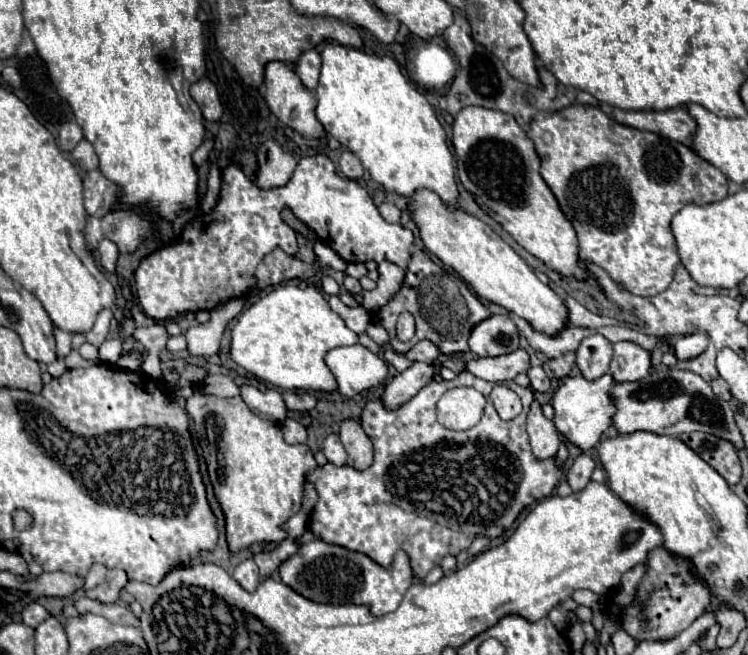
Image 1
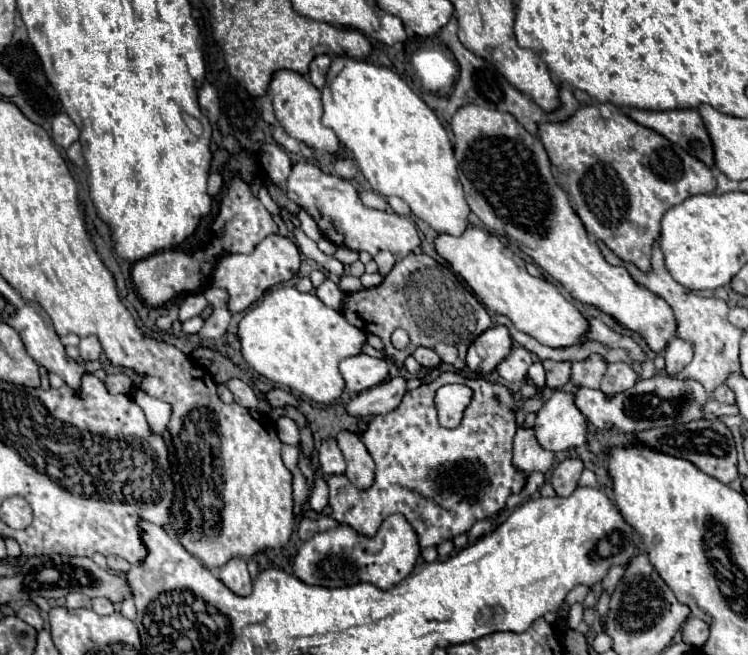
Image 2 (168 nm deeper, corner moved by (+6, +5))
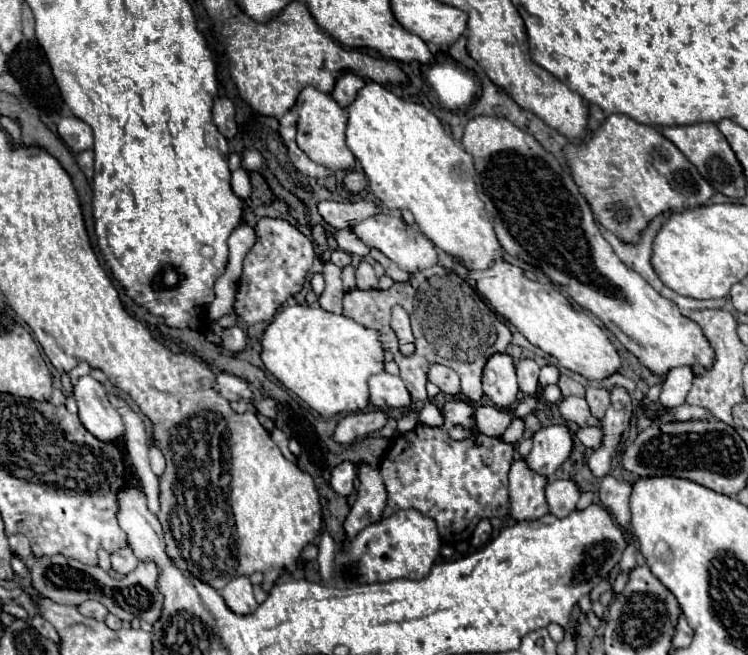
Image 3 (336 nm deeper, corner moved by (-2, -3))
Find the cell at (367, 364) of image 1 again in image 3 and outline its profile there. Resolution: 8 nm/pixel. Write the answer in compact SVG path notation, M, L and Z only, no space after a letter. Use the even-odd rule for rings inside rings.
M379 373L369 379L369 389L371 389L371 403L381 411L403 409L411 405L411 395L403 385L401 377Z

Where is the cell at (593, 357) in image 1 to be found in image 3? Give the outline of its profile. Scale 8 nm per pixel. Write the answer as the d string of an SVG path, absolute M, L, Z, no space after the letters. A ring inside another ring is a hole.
M589 387L587 389L587 403L589 403L591 415L601 421L603 415L605 415L605 411L607 411L607 405L609 405L609 391L607 389Z

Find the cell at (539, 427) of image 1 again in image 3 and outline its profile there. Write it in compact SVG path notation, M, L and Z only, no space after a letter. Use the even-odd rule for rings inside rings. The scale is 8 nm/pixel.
M517 459L509 471L509 515L515 521L535 521L549 511L545 501L547 479Z

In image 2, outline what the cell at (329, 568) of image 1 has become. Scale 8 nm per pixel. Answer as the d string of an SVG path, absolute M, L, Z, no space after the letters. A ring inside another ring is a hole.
M391 515L383 521L377 537L373 539L355 533L347 525L337 525L331 531L317 533L299 547L293 561L293 575L307 585L351 587L359 583L371 583L383 591L389 591L411 573L417 557L419 545L411 525L403 515Z

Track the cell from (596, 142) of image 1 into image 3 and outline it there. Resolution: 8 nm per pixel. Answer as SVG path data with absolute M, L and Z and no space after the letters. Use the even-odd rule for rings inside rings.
M625 115L607 117L605 123L591 137L591 141L577 147L569 147L565 153L571 167L571 175L579 185L581 195L589 201L595 219L605 229L627 241L635 241L637 233L645 229L647 223L659 213L669 209L693 209L705 205L713 195L711 187L703 181L695 165L691 165L691 161L687 161L687 157L683 157L683 153L679 153L679 149L675 149L675 145L667 141L667 137L663 137L657 129L641 125Z

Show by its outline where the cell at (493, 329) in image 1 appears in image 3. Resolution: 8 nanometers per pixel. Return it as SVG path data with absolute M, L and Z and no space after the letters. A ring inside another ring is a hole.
M493 355L483 369L483 391L499 409L517 405L517 375L509 355Z

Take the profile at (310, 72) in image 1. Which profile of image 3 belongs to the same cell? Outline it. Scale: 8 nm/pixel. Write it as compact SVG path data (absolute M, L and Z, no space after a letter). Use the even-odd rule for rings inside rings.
M343 73L337 81L335 81L335 89L333 89L333 99L341 105L347 107L347 101L351 101L351 97L355 97L355 89L359 89L359 85L363 85L363 79L359 79L353 73Z

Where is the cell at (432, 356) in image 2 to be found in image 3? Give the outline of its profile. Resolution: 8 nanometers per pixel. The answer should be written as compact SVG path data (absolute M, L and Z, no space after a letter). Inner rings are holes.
M433 365L429 369L429 381L435 383L449 397L455 397L461 393L461 383L459 383L457 373L445 365Z

